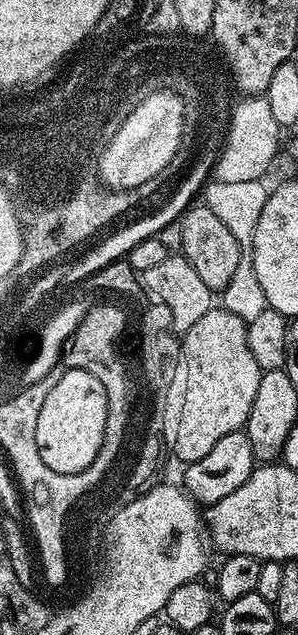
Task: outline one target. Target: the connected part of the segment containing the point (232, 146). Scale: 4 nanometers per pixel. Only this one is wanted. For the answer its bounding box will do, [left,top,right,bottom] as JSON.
[214,94,281,182]

